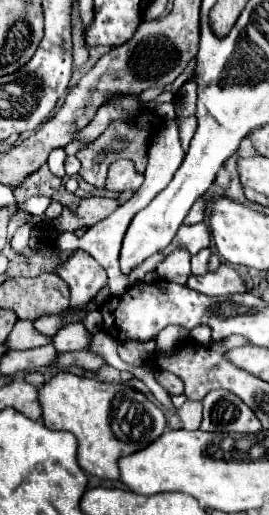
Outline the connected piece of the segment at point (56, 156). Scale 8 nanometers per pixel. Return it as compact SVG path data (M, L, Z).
M56 148L56 150L50 152L50 156L48 156L48 166L50 166L52 174L56 174L56 176L60 176L60 178L66 176L66 172L64 172L64 158L66 158L64 148Z

